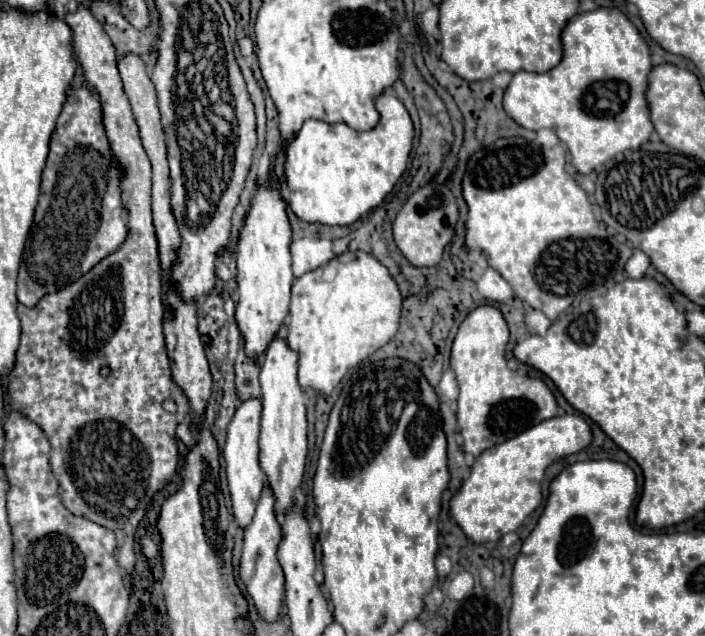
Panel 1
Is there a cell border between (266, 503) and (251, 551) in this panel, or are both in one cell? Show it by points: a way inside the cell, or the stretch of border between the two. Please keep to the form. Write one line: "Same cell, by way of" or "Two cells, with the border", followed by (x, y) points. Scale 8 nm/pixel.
Same cell, by way of (256, 527)

